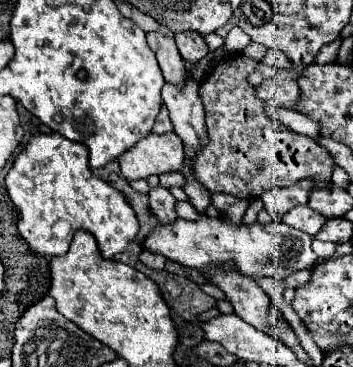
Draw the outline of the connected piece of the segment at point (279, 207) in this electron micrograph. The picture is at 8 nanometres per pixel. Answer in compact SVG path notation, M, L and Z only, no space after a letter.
M300 181L300 185L294 185L292 189L274 189L262 195L264 207L268 209L274 223L282 223L284 215L296 207L308 203L308 189L312 187L312 181Z

